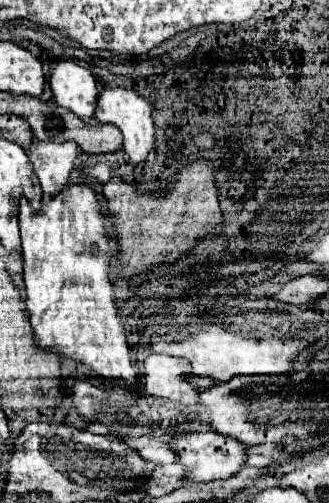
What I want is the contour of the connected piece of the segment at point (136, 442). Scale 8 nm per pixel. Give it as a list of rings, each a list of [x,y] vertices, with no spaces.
[[[126,437],[124,439],[126,445],[130,445],[132,449],[136,449],[136,453],[144,459],[144,461],[154,461],[154,463],[174,463],[174,451],[164,445],[162,441],[158,441],[156,437],[140,437],[140,439],[132,439]]]

